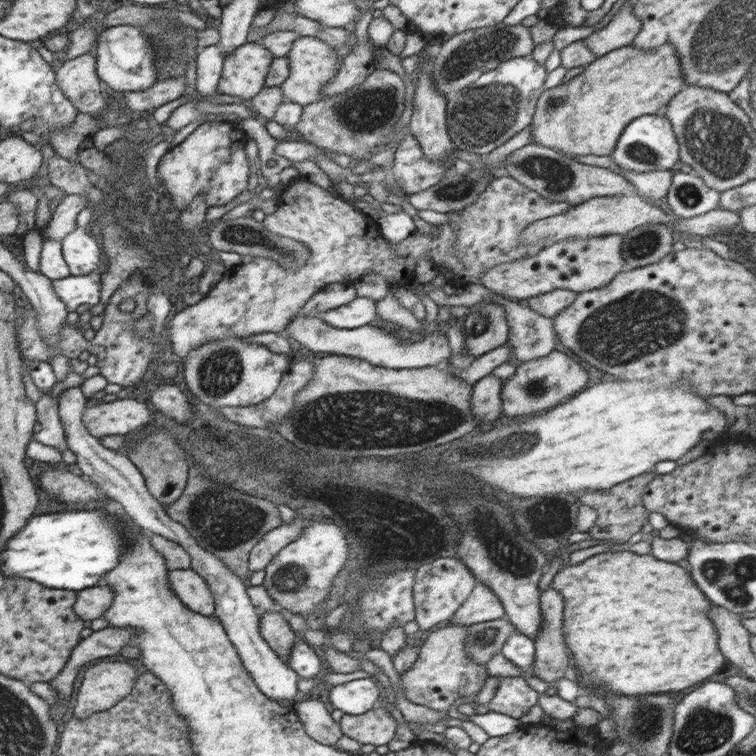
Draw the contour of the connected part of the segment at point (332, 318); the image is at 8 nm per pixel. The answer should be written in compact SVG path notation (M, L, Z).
M356 297L352 302L320 313L319 318L331 327L351 329L370 324L376 316L376 301L369 297Z

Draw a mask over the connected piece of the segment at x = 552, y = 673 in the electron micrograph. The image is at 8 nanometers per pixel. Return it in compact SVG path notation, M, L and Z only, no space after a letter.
M549 588L541 592L542 625L535 640L534 676L548 685L569 676L570 658L564 646L562 634L562 598Z

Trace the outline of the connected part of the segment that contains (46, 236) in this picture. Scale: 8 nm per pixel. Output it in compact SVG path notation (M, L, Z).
M83 192L67 196L62 203L55 205L52 219L45 228L39 229L44 242L61 242L70 232L78 228L76 216L88 205L88 197Z

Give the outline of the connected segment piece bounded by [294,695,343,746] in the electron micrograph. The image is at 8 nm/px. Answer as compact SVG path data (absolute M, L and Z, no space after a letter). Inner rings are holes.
M316 695L307 701L295 704L294 707L308 736L316 742L332 746L342 738L343 732L339 723L332 719L326 704Z

